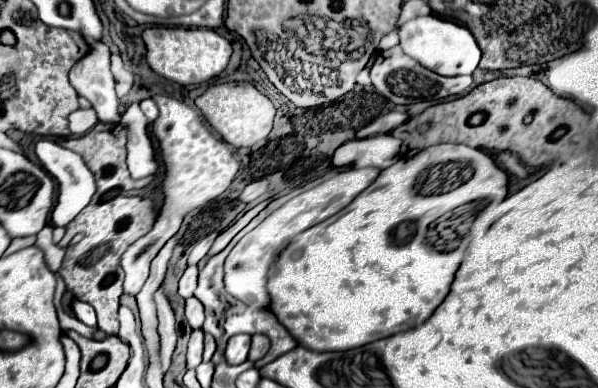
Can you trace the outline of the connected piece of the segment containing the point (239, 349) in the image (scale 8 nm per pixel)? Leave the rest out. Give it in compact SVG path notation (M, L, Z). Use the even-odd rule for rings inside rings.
M237 334L237 336L229 338L227 348L225 348L225 360L229 364L245 362L247 360L247 352L249 352L249 342L251 342L249 334Z

